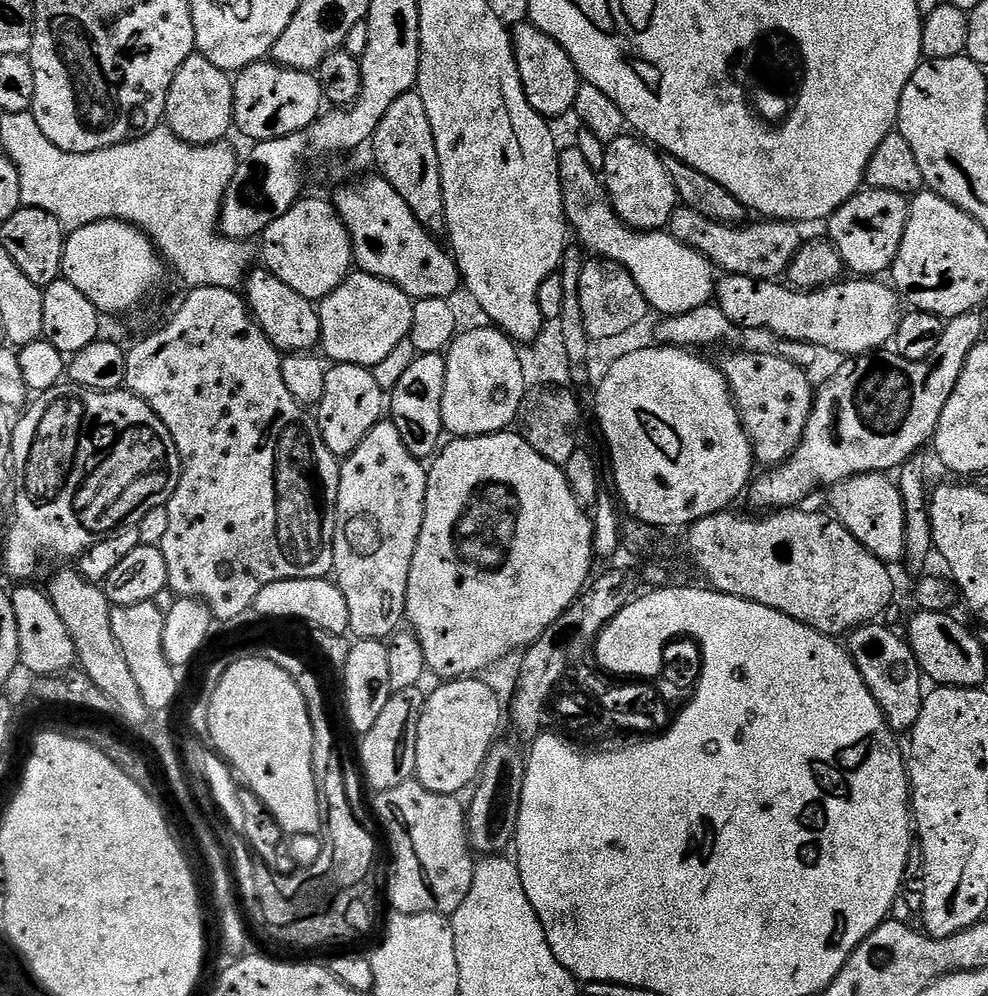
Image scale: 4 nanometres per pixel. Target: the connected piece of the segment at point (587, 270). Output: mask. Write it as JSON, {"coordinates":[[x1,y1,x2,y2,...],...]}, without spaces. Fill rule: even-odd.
{"coordinates":[[594,258,587,261,581,272,579,290,585,334,593,343,630,330,650,314,645,295,634,278,612,260]]}

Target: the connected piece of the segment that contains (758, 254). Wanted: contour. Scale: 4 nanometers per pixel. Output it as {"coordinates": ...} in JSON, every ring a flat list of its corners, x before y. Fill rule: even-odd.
{"coordinates":[[677,207,667,231,678,242,701,252,721,273,729,276,745,276,755,280,779,281,787,273,792,259,800,252,802,237,795,223,787,220,761,219,760,224,745,223,743,226,714,222,693,208]]}

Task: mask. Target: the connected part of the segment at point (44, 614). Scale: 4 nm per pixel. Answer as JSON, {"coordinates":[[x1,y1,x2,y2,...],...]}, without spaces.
{"coordinates":[[28,582,21,583,16,589,11,589,12,609,18,622,18,646,20,647,20,664,37,676,59,676,61,672,69,671,77,663,74,642,70,632,58,618,58,610,54,610,54,602,50,602,47,591,43,587,31,588]]}

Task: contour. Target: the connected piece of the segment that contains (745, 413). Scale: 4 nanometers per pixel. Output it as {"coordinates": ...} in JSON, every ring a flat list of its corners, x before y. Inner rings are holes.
{"coordinates":[[732,350,718,367,732,389,732,399,744,423,744,432,752,443,752,454,764,466,775,466,787,460,797,446,812,413,814,384,808,381,809,373,786,358]]}

